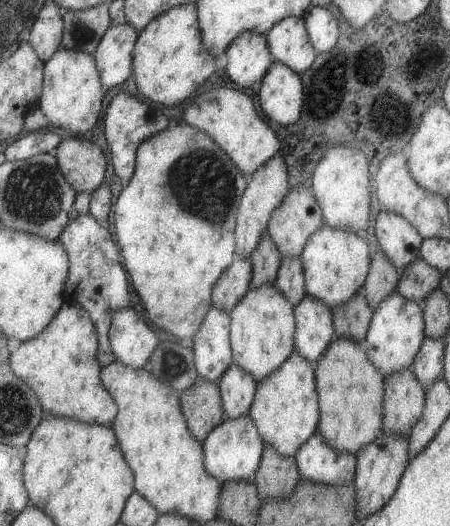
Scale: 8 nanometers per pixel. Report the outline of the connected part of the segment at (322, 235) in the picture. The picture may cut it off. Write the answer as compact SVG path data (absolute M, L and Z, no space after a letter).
M324 224L307 239L300 255L308 295L317 297L331 309L362 290L371 264L370 245L356 232Z

